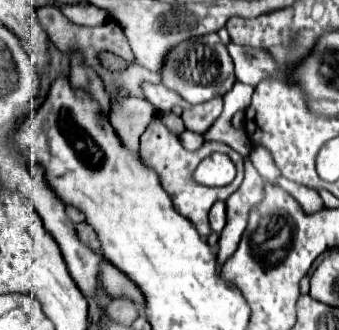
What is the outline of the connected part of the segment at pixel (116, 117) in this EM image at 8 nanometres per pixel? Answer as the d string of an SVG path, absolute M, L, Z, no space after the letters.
M126 93L110 107L110 125L128 151L136 155L140 153L140 135L144 133L154 113L156 109L150 103L134 99Z

